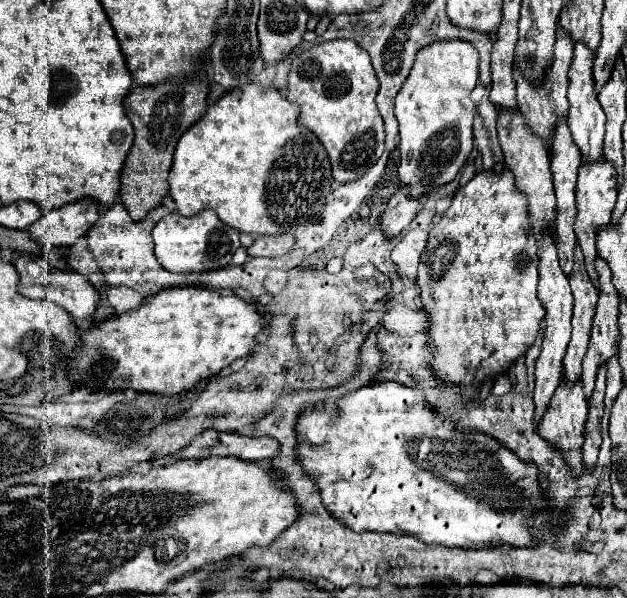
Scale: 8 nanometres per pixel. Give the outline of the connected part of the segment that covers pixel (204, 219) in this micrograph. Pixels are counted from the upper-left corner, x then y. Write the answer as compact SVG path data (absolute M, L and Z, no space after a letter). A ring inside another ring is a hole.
M203 209L193 217L183 217L179 213L165 215L151 231L155 241L155 257L157 261L173 271L173 273L187 273L187 271L207 271L207 269L221 269L231 265L231 257L239 243L239 231L225 225L211 209Z

